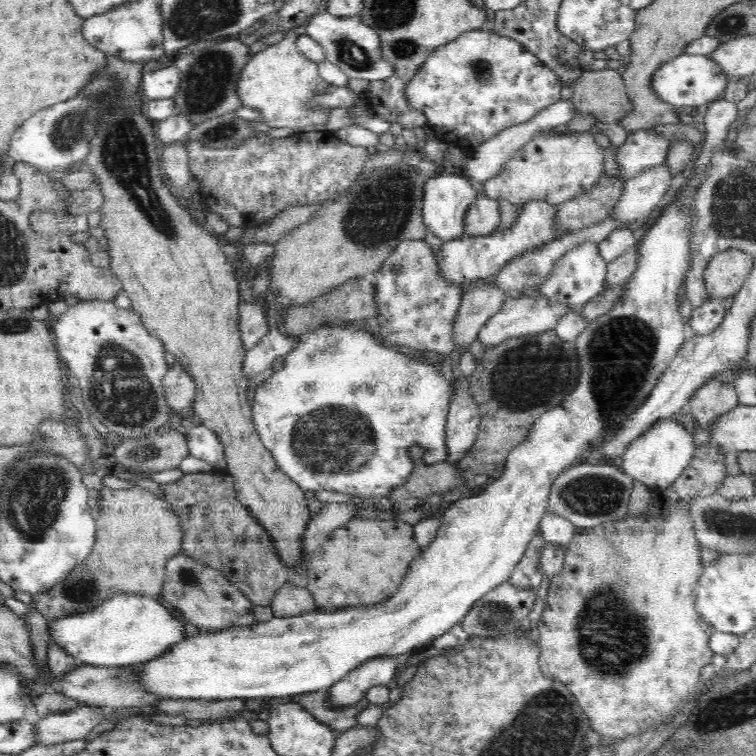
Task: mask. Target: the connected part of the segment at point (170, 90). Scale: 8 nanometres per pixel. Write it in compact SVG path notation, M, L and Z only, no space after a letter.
M172 64L168 68L144 70L141 91L145 101L173 97L180 88L180 73Z

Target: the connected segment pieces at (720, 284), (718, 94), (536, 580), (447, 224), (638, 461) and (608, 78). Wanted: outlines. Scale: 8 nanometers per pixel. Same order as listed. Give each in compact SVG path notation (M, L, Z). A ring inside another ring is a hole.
M738 249L725 250L713 256L708 263L704 286L713 300L734 296L753 268L755 256Z
M682 54L671 62L666 62L652 76L652 89L662 101L677 107L692 106L699 107L723 98L724 90L728 86L728 75L711 58L706 56L691 56Z
M538 530L534 540L526 548L526 554L514 567L508 583L512 583L518 589L534 589L534 591L538 589L540 582L544 580L544 573L542 573L542 567L540 567L540 556L546 546L547 543Z
M450 168L427 178L424 184L424 198L422 198L422 216L429 231L443 242L465 236L464 218L470 204L478 196L479 190L480 187L468 180L459 169Z
M668 416L658 420L644 434L632 440L618 463L620 470L625 474L646 485L654 493L659 493L669 488L682 475L686 466L690 464L696 448L693 435L688 433L688 429Z
M617 70L587 71L573 85L575 112L594 115L604 123L617 123L631 112L622 73Z

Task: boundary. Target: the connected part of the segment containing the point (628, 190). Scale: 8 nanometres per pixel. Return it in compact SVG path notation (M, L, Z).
M662 163L625 182L624 190L614 206L610 217L620 228L629 227L632 223L649 218L654 206L662 200L672 182L672 171L666 163Z

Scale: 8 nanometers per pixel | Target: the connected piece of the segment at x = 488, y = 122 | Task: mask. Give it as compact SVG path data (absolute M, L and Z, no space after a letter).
M481 28L470 30L470 32L466 32L462 34L462 36L458 36L458 38L455 38L452 42L447 42L444 46L438 47L433 54L430 54L430 57L426 62L424 62L421 70L412 76L412 80L408 82L408 86L406 86L404 93L406 93L406 97L408 97L408 103L426 115L427 126L433 130L436 135L435 138L438 138L438 140L448 143L449 145L459 145L468 157L479 147L479 145L486 142L486 140L490 140L490 138L494 138L494 136L497 136L500 131L529 121L532 117L536 116L536 114L540 113L541 110L544 110L545 108L548 108L548 106L552 106L555 102L562 100L560 97L562 87L563 84L560 77L556 75L554 71L550 70L550 68L546 67L546 65L544 65L538 57L532 54L532 52L529 52L523 44L510 38L489 31L484 31Z

